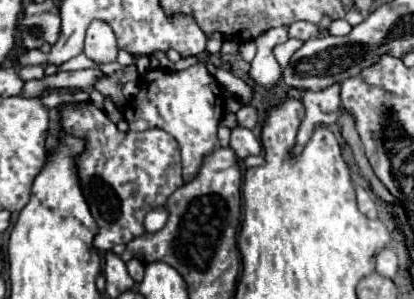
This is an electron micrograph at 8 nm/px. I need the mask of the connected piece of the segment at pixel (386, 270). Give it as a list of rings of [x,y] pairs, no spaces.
[[[383,248],[375,256],[375,264],[377,264],[375,270],[385,278],[393,278],[397,274],[397,254],[391,248]]]

